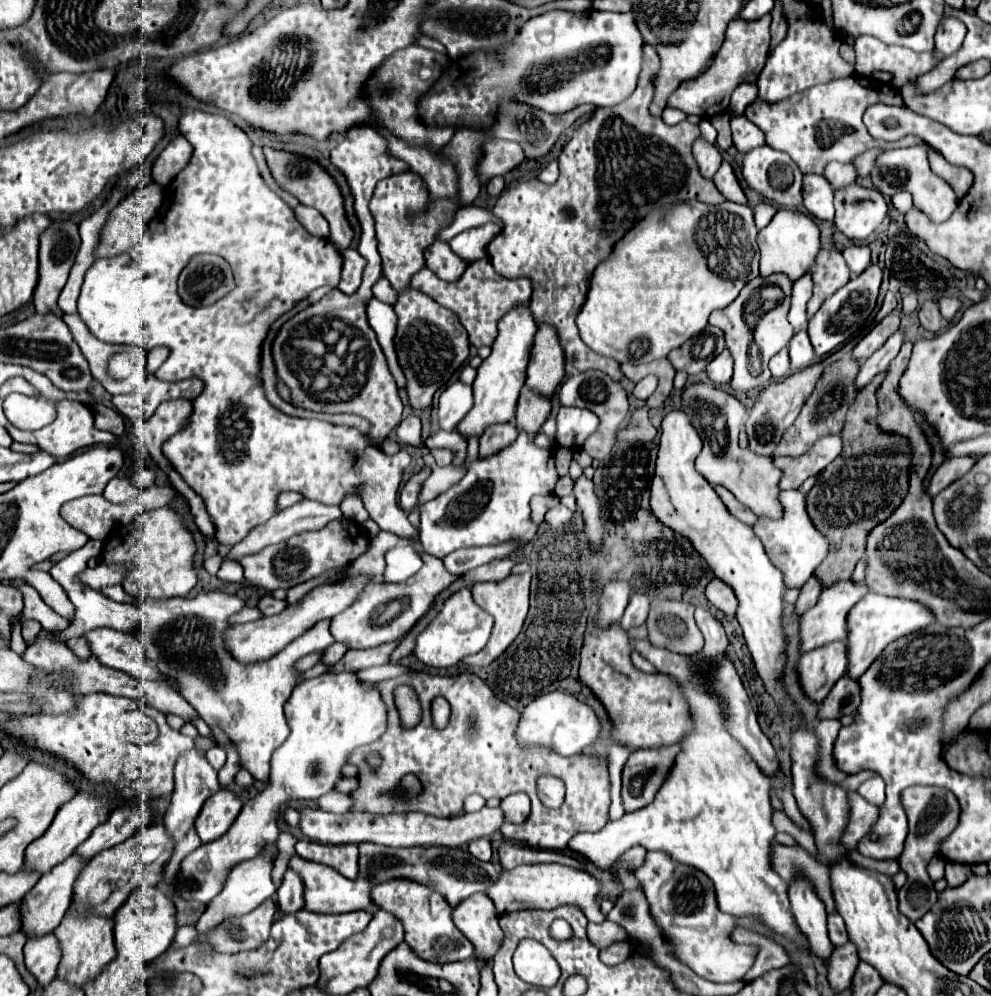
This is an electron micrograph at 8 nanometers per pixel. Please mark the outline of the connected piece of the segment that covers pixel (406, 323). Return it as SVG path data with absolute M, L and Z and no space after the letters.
M409 285L399 289L397 303L393 305L399 317L397 333L395 333L395 353L399 367L407 379L407 399L413 409L427 409L433 401L437 389L441 389L455 371L469 357L469 339L467 331L461 325L457 313L439 305L431 297L427 297L419 289L411 289Z

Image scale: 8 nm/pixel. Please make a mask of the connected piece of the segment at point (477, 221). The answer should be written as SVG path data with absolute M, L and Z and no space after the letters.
M461 207L453 213L453 221L446 228L439 232L438 239L450 241L459 233L487 222L495 222L503 228L503 222L495 217L491 212L485 209L477 209L477 207Z

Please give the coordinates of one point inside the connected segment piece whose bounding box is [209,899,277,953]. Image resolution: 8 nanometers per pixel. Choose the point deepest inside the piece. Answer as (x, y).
(246, 932)

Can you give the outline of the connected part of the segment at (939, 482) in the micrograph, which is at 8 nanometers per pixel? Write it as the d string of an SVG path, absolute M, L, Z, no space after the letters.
M971 455L947 459L947 461L935 471L935 475L933 475L933 479L931 479L931 485L929 485L929 491L927 491L927 493L929 493L931 497L935 497L941 489L945 489L947 485L951 485L951 483L957 481L959 477L963 477L963 475L971 469L973 463L975 463L975 457L971 457Z

